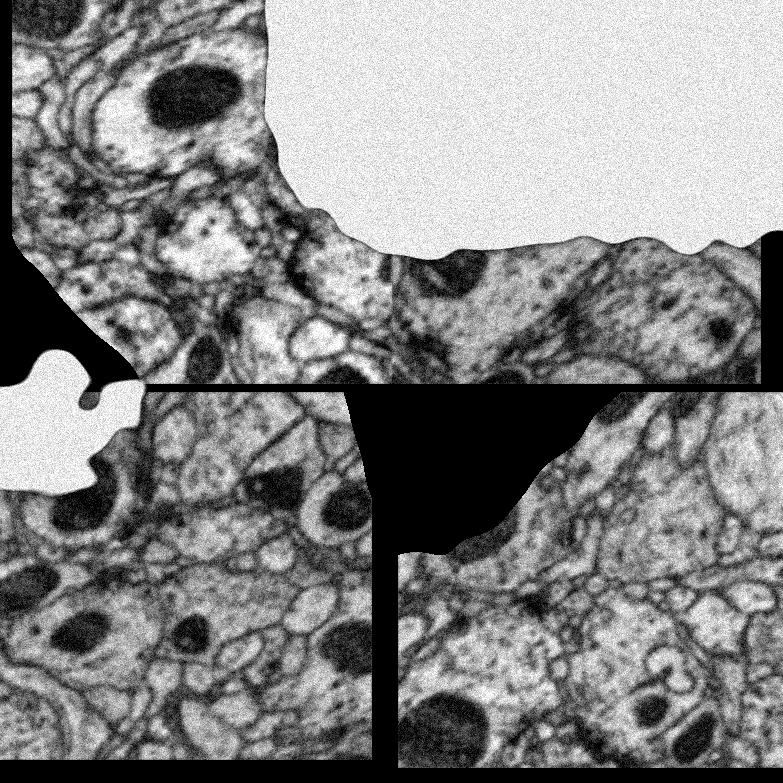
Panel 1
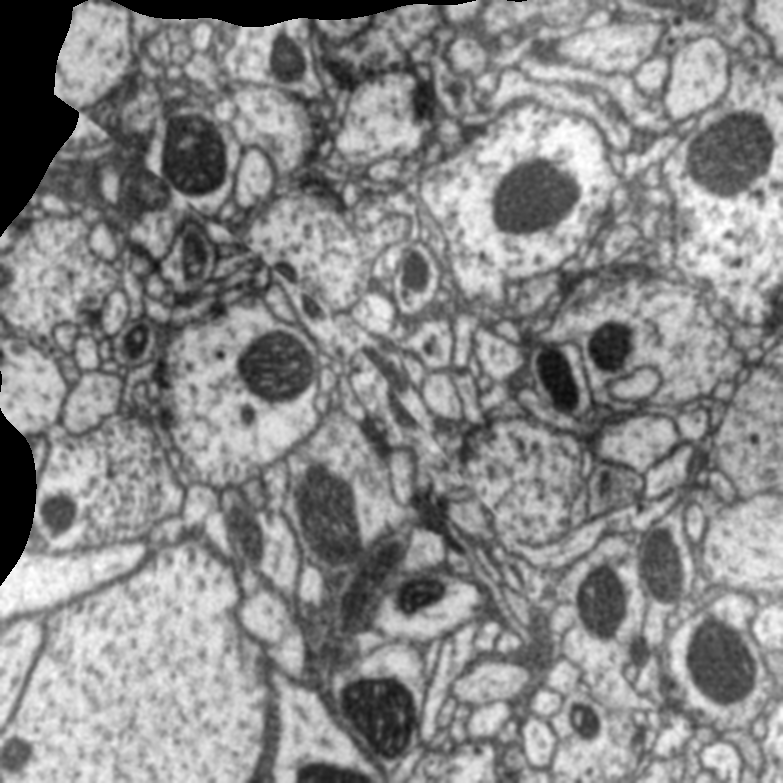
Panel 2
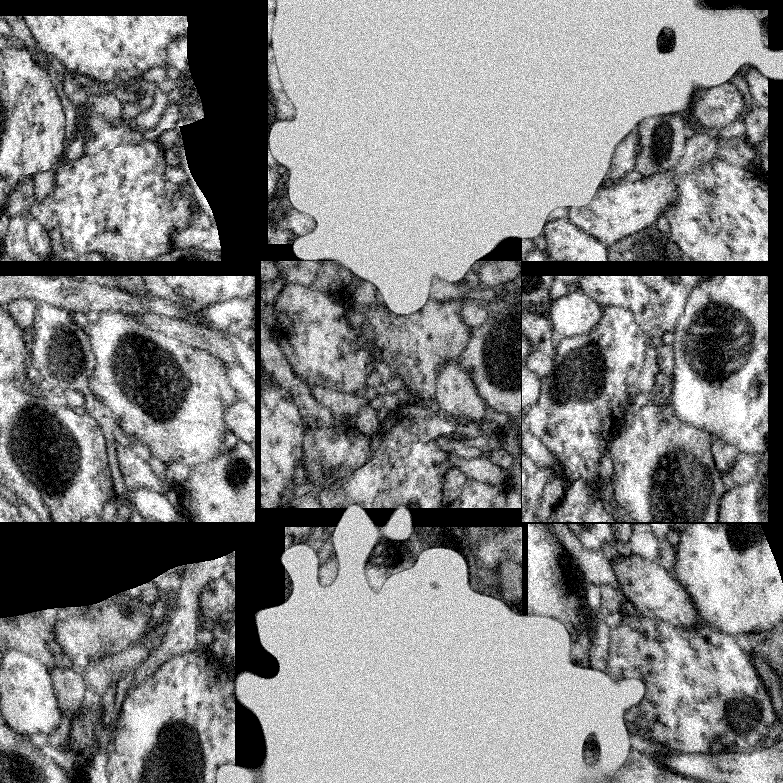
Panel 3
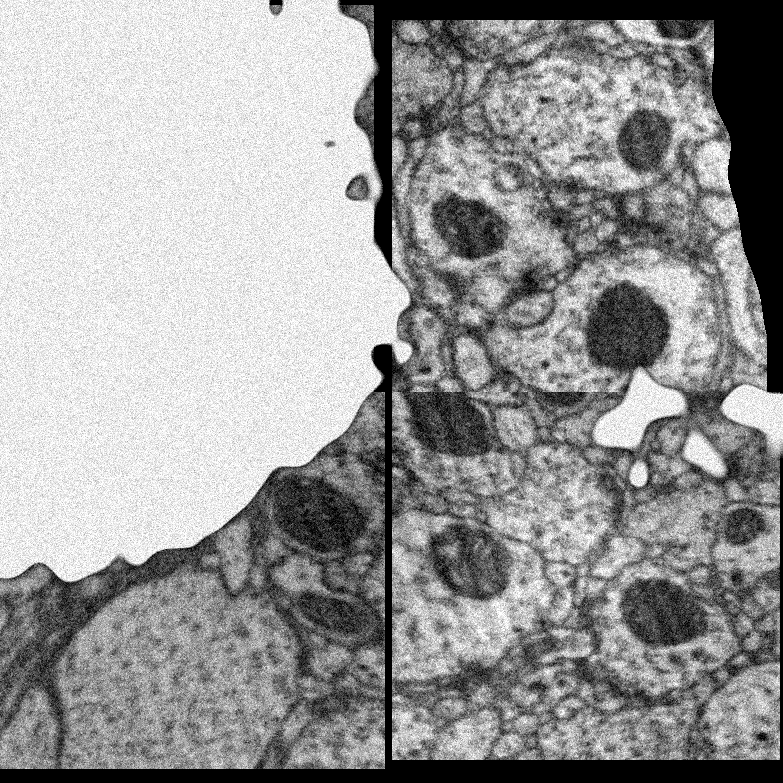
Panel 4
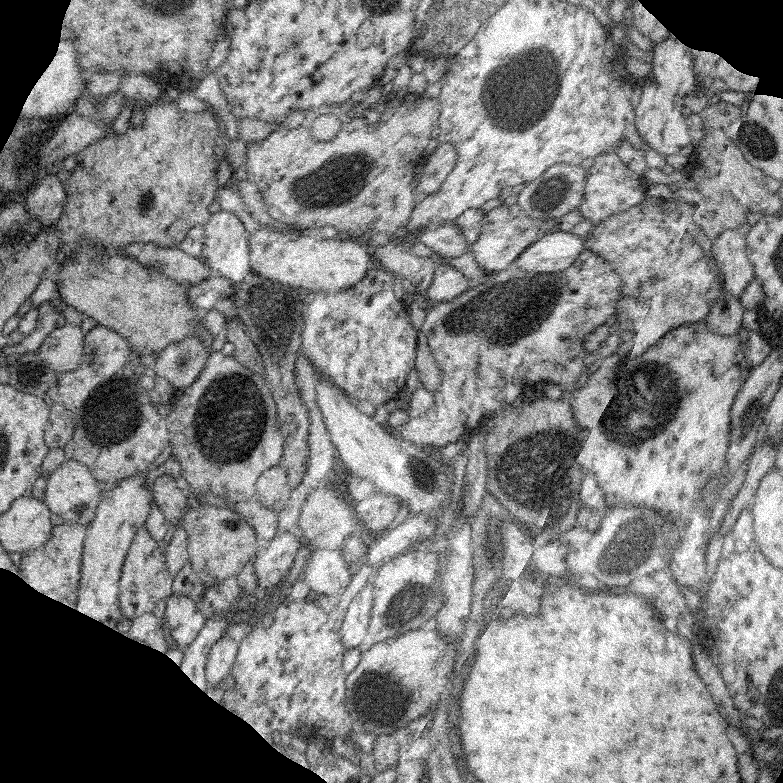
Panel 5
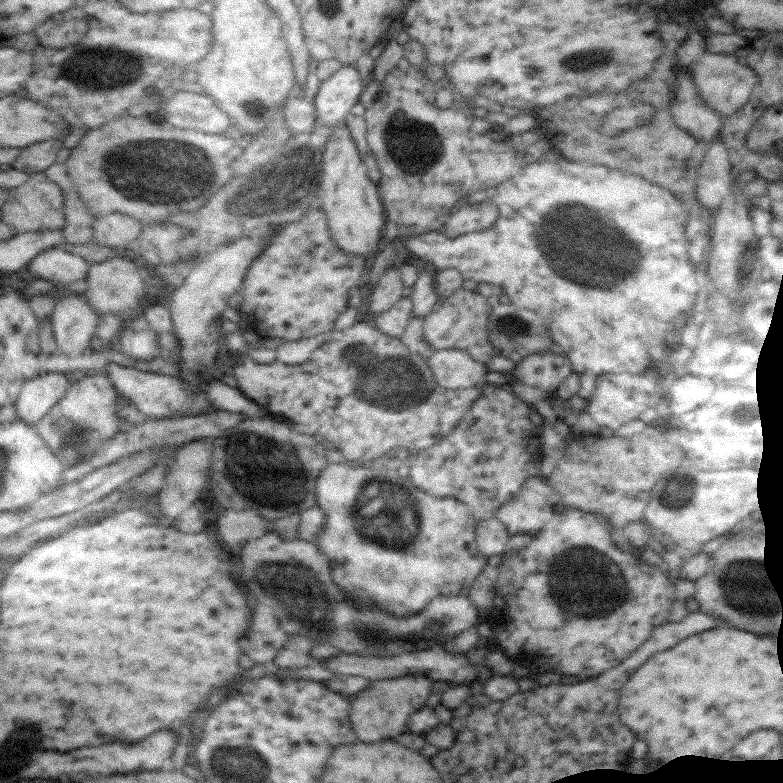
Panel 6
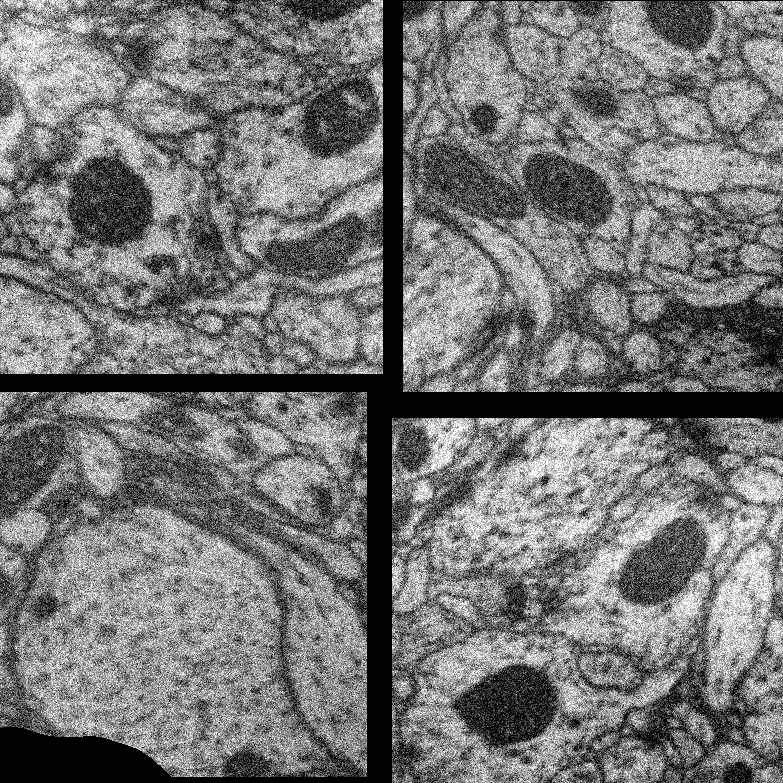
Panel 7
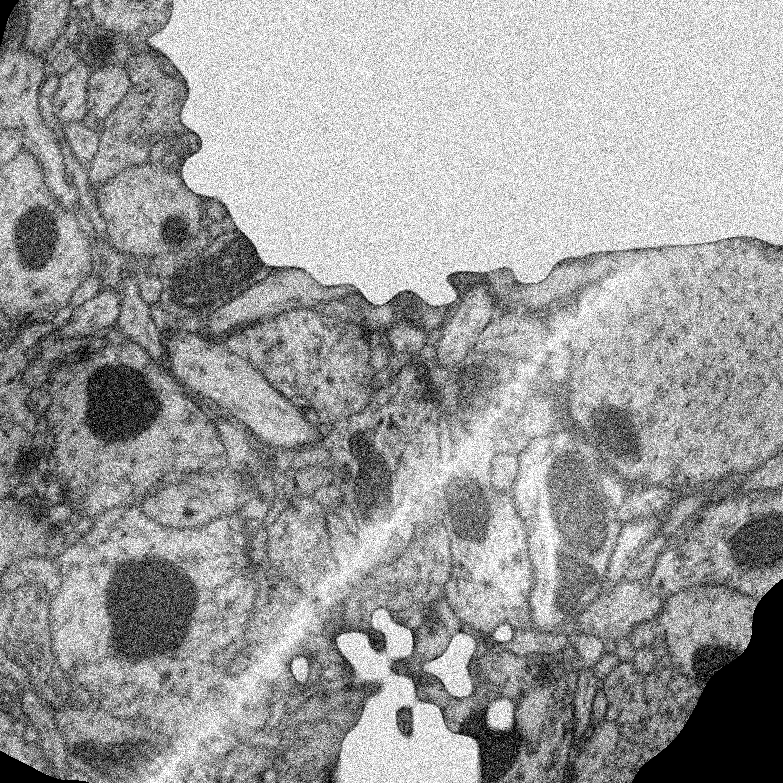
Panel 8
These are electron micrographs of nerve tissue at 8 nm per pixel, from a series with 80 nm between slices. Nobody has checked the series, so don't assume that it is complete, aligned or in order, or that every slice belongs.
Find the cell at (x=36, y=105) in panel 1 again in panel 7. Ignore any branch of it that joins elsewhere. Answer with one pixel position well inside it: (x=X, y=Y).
(x=418, y=568)

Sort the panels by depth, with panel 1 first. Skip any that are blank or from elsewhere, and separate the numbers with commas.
1, 2, 3, 4, 5, 6, 7, 8

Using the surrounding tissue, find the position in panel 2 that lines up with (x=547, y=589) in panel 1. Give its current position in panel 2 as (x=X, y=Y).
(x=778, y=317)

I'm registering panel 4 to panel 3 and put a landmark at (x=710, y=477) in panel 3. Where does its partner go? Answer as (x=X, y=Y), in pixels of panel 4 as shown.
(x=328, y=548)

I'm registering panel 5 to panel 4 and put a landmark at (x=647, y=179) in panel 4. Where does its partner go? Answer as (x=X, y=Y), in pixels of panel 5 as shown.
(x=418, y=4)

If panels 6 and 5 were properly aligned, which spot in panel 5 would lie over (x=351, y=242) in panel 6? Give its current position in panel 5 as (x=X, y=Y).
(x=358, y=278)

